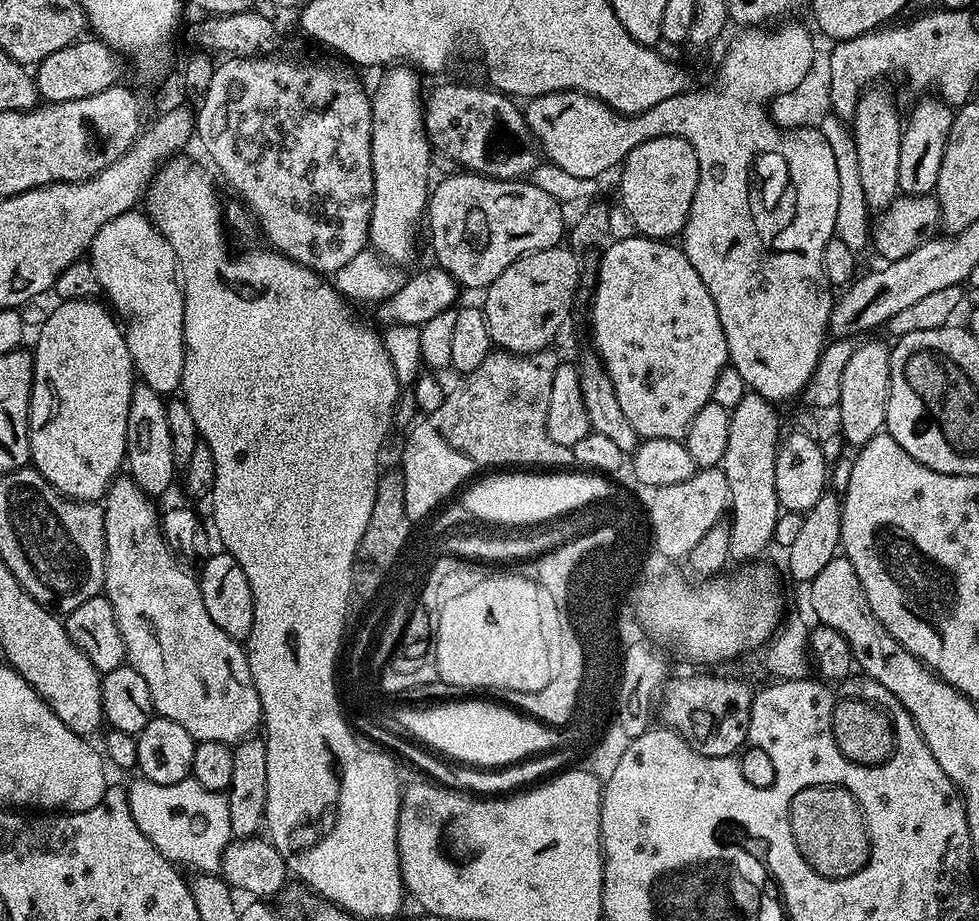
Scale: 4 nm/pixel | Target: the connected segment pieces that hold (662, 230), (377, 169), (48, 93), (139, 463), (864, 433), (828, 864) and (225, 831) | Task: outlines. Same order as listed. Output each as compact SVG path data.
M649 135L648 140L630 150L619 172L618 200L633 220L637 233L662 241L679 237L688 221L691 202L698 187L698 154L694 154L690 142L681 136Z
M392 66L383 73L384 77L376 84L376 89L370 92L370 107L372 110L372 177L374 178L374 190L372 191L372 213L370 214L370 226L368 227L368 244L371 251L383 258L393 266L401 266L416 252L416 227L421 227L426 216L428 197L430 195L430 183L428 184L428 167L432 164L434 149L428 142L428 131L424 129L424 106L422 103L422 92L420 96L421 73L411 66Z
M81 38L62 50L54 50L34 68L36 89L41 101L57 104L74 102L74 98L90 98L102 94L102 90L113 87L120 76L120 60L113 49L99 38Z
M143 382L133 383L130 394L130 414L126 418L126 438L128 451L126 453L126 468L132 481L153 498L159 498L172 484L172 479L177 479L178 470L174 466L174 450L170 446L170 430L166 423L166 410L168 409L165 397L155 392Z
M868 340L865 344L862 342L856 344L854 354L850 354L850 362L846 362L846 370L842 370L842 394L840 395L840 403L838 405L838 411L840 411L840 429L838 429L839 435L842 437L845 445L853 444L853 446L859 446L870 442L870 438L881 435L885 431L886 421L888 418L888 399L890 398L890 362L892 361L892 353L889 345L883 344L880 340Z
M833 785L800 790L791 799L788 821L796 850L819 876L828 879L850 877L868 864L871 844L864 813L850 791Z
M136 778L132 785L127 785L130 814L138 822L138 830L150 838L150 842L166 859L185 869L193 868L196 874L216 874L220 871L220 859L226 846L234 838L230 830L230 806L228 797L222 792L211 792L206 786L191 778L173 784L159 784L143 778Z

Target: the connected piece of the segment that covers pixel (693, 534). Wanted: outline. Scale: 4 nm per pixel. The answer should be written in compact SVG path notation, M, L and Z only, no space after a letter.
M723 467L701 468L686 482L651 489L652 501L646 504L647 521L654 548L664 556L687 557L694 545L706 535L710 526L722 519L730 508L730 493Z

